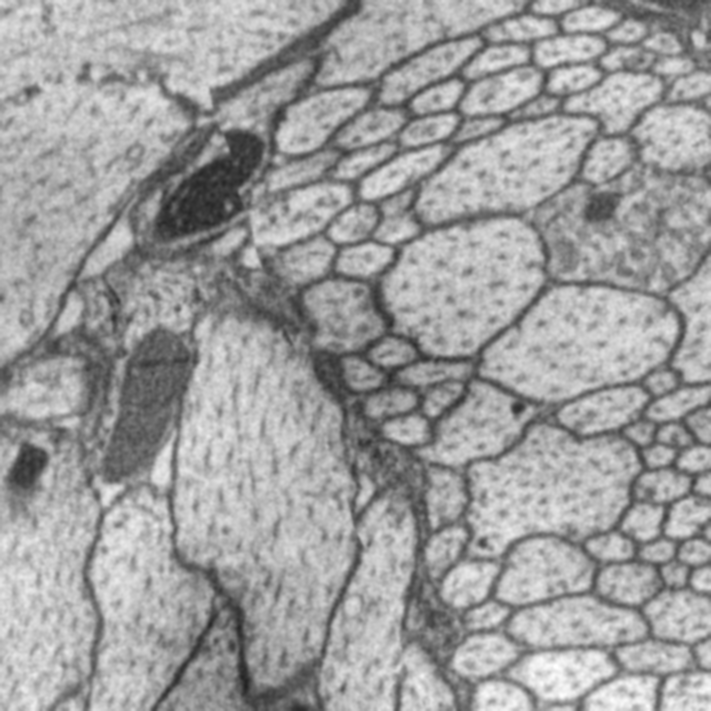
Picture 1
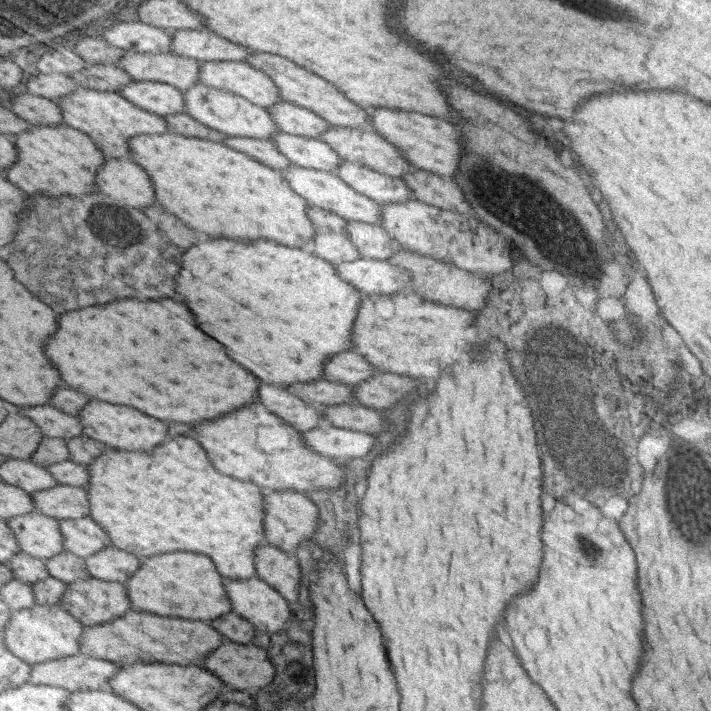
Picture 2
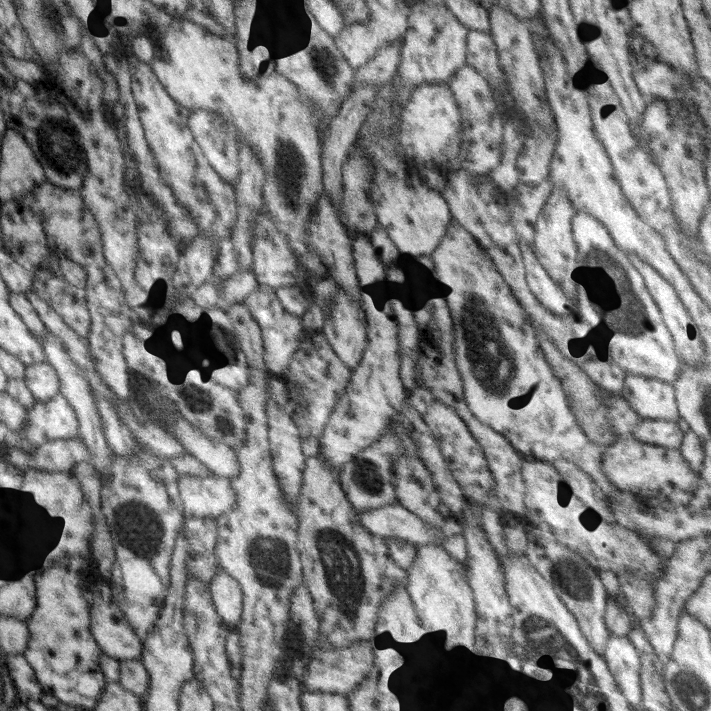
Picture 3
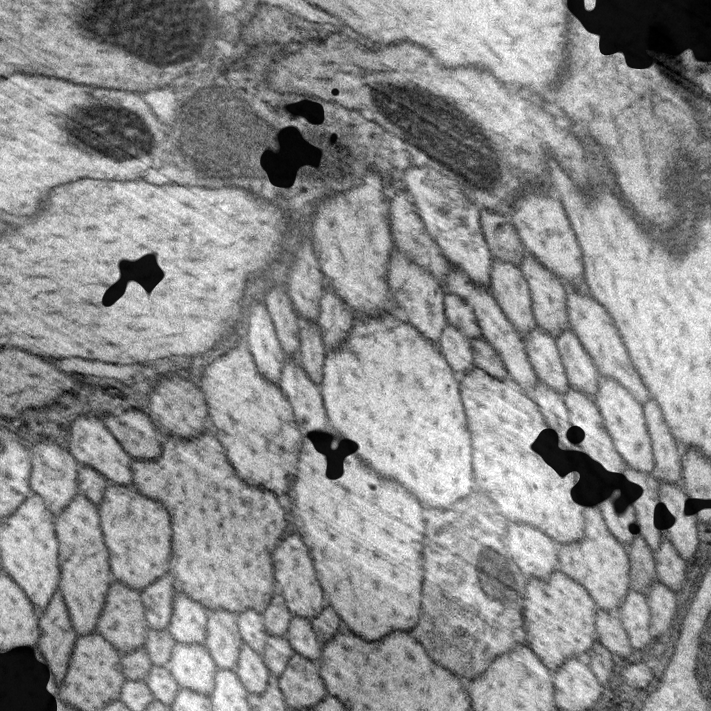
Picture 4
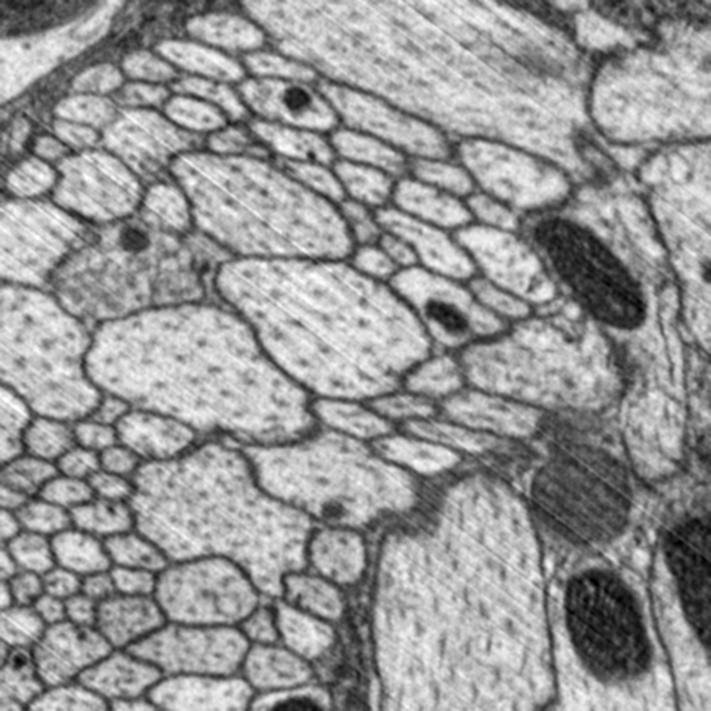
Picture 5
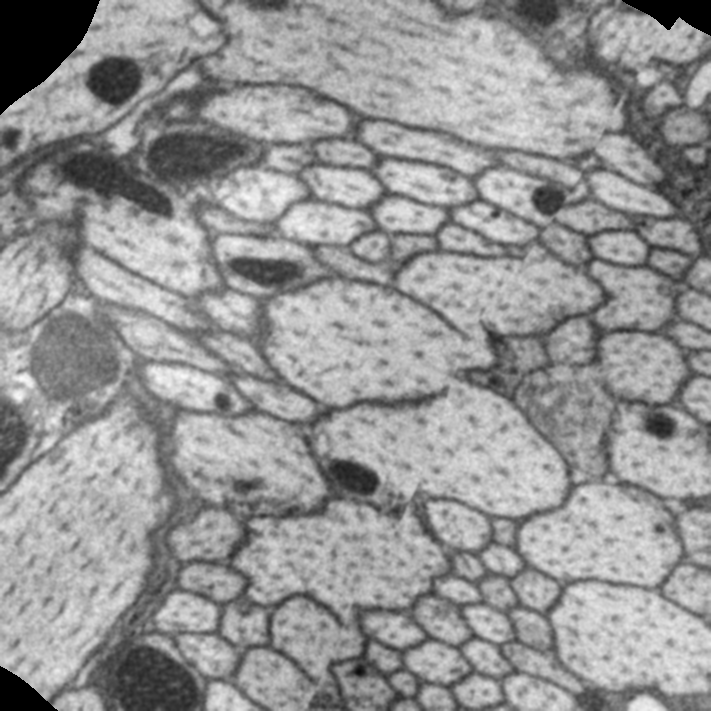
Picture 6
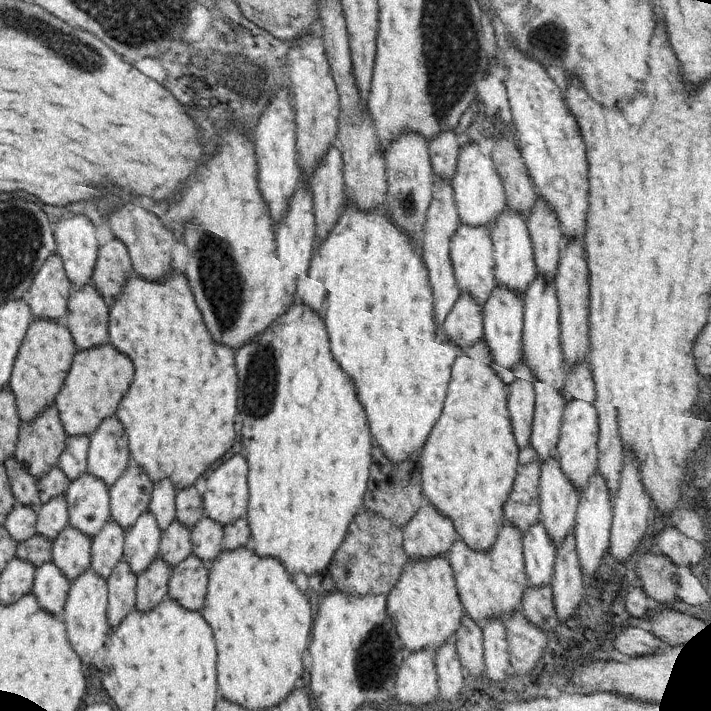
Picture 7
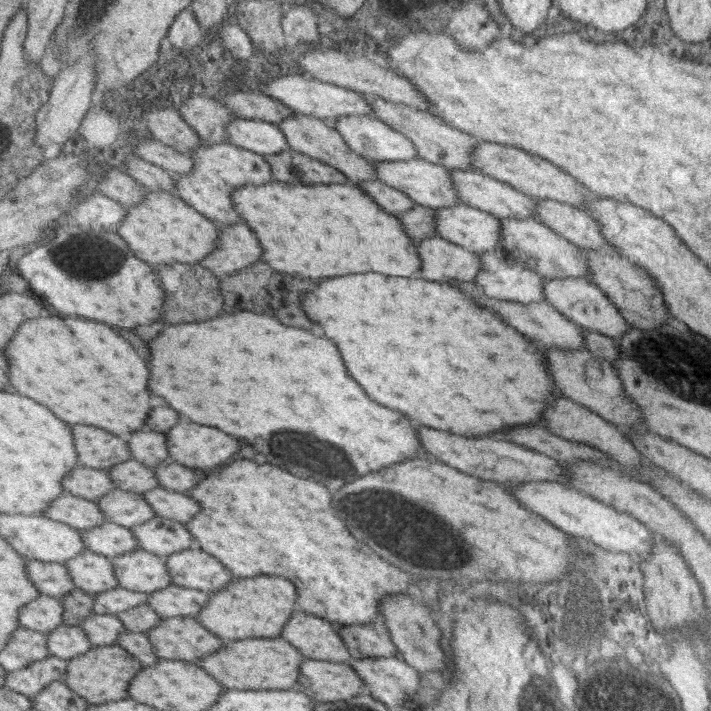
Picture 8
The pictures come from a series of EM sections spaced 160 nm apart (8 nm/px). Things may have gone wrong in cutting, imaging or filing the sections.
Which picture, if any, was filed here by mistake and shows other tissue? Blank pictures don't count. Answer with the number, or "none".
3

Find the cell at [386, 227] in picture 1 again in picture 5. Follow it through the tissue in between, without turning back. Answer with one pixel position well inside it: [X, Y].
[372, 260]

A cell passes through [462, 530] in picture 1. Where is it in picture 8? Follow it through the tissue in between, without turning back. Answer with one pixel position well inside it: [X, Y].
[363, 640]

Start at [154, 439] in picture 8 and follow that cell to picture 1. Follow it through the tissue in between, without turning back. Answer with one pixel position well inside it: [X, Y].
[673, 408]

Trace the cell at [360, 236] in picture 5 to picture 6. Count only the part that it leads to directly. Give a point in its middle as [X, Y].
[403, 246]

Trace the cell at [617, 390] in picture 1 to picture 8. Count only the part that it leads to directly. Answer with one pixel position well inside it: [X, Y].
[195, 446]

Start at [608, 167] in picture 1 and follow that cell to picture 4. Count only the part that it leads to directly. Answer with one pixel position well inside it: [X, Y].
[535, 553]

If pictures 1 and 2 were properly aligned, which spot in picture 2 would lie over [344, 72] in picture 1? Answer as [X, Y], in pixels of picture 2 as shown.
[362, 82]

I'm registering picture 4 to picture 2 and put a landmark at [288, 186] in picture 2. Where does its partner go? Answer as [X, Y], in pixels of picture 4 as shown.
[530, 408]

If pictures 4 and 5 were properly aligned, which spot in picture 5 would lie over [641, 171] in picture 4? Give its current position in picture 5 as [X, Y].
[516, 56]

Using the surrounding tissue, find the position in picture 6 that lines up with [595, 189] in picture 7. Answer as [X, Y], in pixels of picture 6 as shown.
[269, 77]

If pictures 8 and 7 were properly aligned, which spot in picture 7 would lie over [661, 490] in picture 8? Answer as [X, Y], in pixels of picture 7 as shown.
[324, 18]

